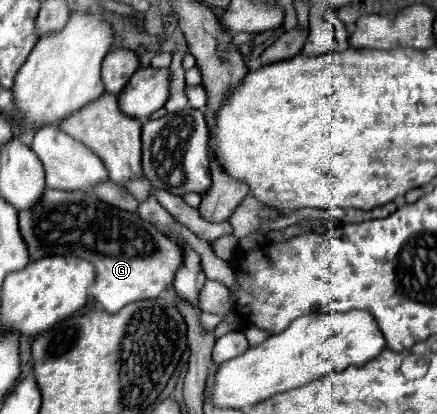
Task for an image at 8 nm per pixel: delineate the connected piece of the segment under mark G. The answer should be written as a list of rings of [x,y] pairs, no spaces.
[[[45,190],[43,200],[35,208],[19,214],[19,228],[33,260],[51,256],[51,254],[63,254],[63,256],[73,254],[89,260],[97,270],[97,280],[89,292],[107,312],[119,312],[125,304],[131,304],[137,300],[157,298],[173,284],[173,276],[177,274],[177,268],[181,268],[181,260],[183,260],[181,244],[161,234],[151,222],[141,220],[139,214],[135,212],[111,208],[109,204],[101,202],[97,196],[85,194],[85,192]]]

